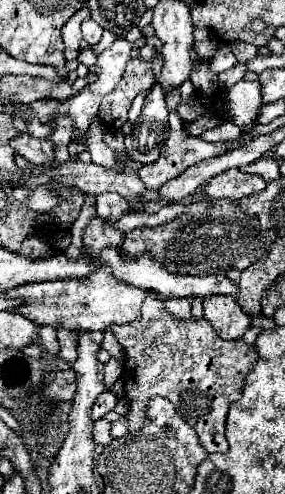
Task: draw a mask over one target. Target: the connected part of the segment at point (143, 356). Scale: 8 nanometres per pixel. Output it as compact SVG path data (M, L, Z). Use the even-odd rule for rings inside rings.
M149 295L145 297L141 305L141 319L125 325L113 325L109 327L113 335L117 337L119 345L125 351L125 369L123 369L123 381L125 381L125 395L131 405L129 413L129 433L137 433L145 425L145 411L151 397L167 397L181 419L185 419L191 427L195 427L201 445L207 453L225 453L229 449L229 443L225 439L225 417L229 411L231 401L239 399L245 377L253 369L253 363L257 361L257 347L247 345L245 341L223 341L213 327L209 327L207 319L177 319L173 317L161 299Z

